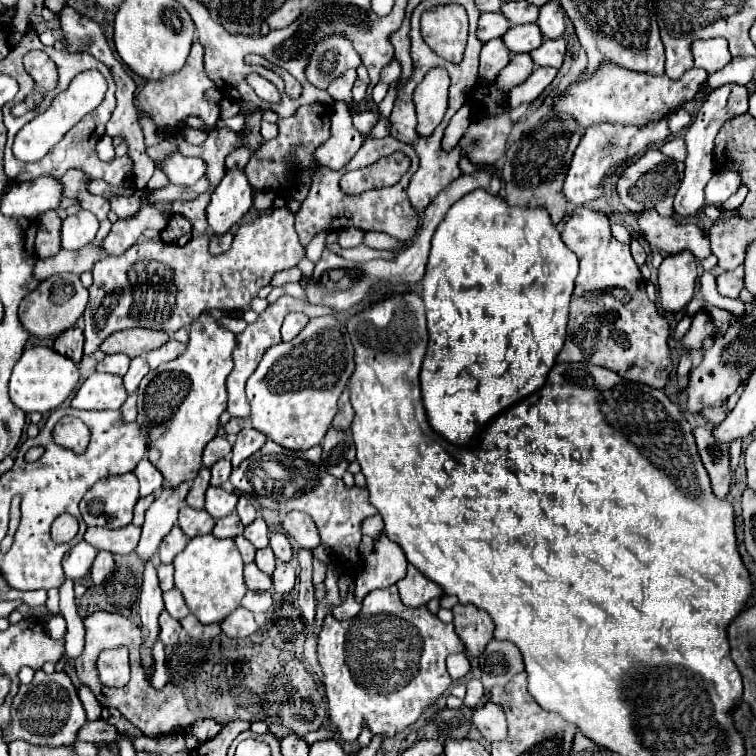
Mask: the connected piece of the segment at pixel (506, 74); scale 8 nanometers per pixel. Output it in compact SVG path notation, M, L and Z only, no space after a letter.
M515 54L515 56L511 56L509 64L495 78L495 86L501 88L503 92L509 92L517 84L521 84L527 76L531 76L533 68L535 68L535 64L529 58L529 54Z

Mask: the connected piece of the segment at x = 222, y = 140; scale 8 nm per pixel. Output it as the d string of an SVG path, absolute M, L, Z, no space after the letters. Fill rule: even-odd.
M209 132L207 140L199 146L179 146L179 152L183 156L199 156L207 162L207 178L211 186L217 186L221 178L225 176L225 156L235 150L237 146L237 134L235 132Z

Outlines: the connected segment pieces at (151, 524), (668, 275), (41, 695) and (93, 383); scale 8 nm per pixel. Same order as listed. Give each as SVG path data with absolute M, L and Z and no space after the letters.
M187 482L179 484L177 488L169 488L169 484L165 484L161 494L145 512L145 524L137 546L137 554L143 560L147 560L149 556L153 556L153 552L157 552L163 536L167 536L171 528L177 524L177 512L185 502L187 492L189 492Z
M679 252L663 260L659 266L661 308L669 314L681 312L693 300L697 282L697 262L691 252Z
M43 670L35 672L35 678L29 686L21 684L19 694L13 700L11 716L13 722L3 730L3 738L7 742L27 740L29 744L43 744L43 746L73 744L77 740L77 730L87 722L83 704L77 696L71 678L65 672L45 674Z
M95 372L85 380L71 400L73 408L81 410L119 410L127 398L121 376Z

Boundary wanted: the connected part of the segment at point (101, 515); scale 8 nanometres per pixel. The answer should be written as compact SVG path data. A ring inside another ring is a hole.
M133 472L123 476L109 476L105 480L99 480L81 500L81 516L87 526L105 526L105 528L121 528L131 524L133 508L139 500L139 484Z

